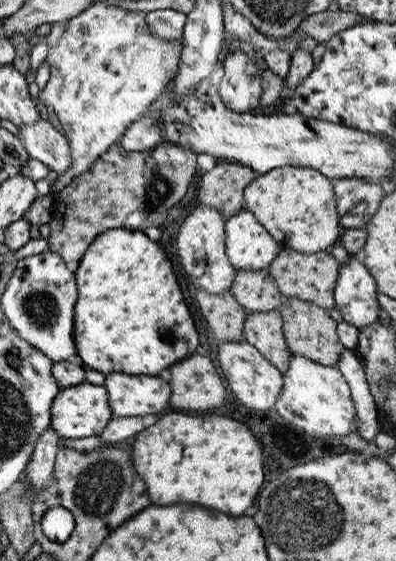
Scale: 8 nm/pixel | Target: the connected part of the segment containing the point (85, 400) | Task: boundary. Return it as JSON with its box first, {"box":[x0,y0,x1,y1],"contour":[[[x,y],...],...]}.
{"box":[49,381,113,439],"contour":[[[87,381],[72,387],[59,388],[52,400],[49,412],[49,427],[56,432],[58,437],[68,439],[97,436],[104,429],[108,420],[113,417],[104,386],[93,385]]]}

